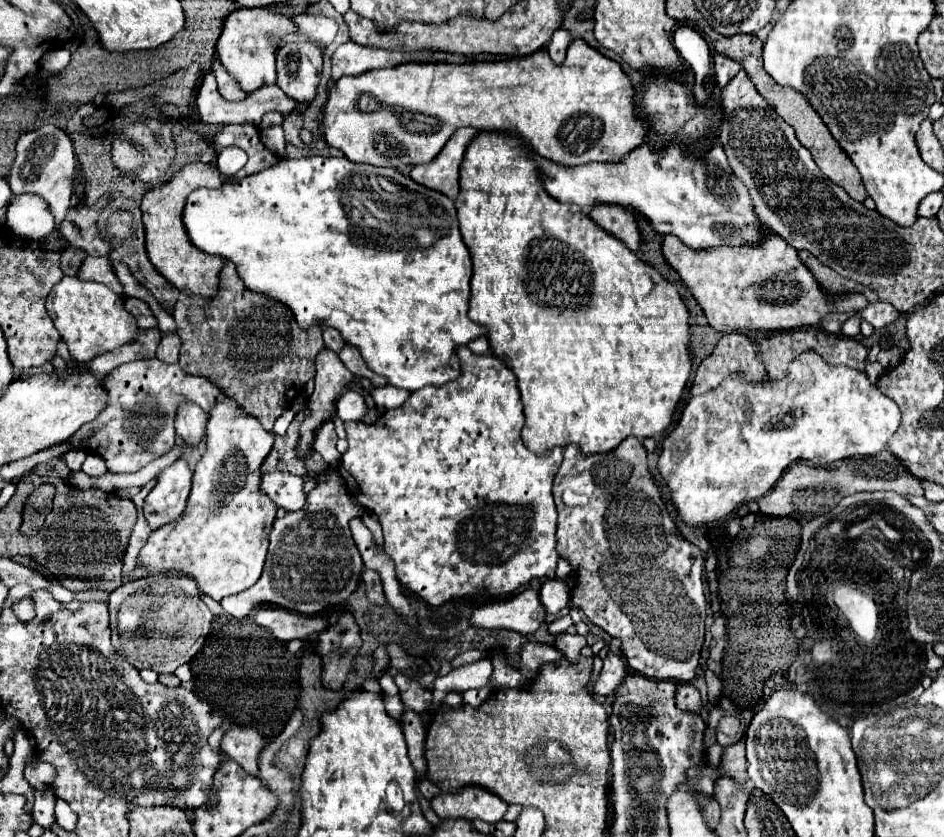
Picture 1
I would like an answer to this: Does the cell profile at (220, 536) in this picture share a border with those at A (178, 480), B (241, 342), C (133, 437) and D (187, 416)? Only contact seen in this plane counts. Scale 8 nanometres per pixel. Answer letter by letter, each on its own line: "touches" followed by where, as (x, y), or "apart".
A: touches (184, 508)
B: touches (244, 408)
C: touches (216, 400)
D: touches (206, 424)

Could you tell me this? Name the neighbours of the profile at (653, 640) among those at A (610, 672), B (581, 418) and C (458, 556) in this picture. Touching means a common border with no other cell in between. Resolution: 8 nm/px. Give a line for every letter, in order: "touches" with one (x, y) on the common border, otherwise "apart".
A: touches (626, 664)
B: touches (604, 452)
C: touches (555, 504)

